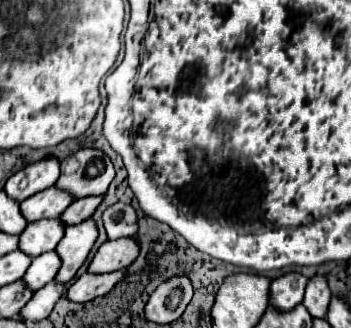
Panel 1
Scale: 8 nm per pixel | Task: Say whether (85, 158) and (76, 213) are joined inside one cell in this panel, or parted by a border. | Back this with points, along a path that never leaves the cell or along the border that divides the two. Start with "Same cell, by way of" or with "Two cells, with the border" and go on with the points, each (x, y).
Two cells, with the border (75, 200), (82, 199), (82, 197), (91, 197), (98, 195), (103, 196)

